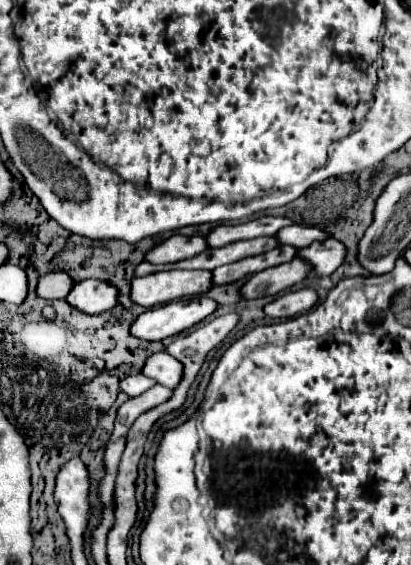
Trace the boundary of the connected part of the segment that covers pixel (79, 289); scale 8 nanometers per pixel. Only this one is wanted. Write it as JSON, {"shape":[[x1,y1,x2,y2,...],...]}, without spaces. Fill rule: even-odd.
{"shape":[[80,280,72,286,66,302,86,314,102,314,116,304,118,290,102,280]]}

